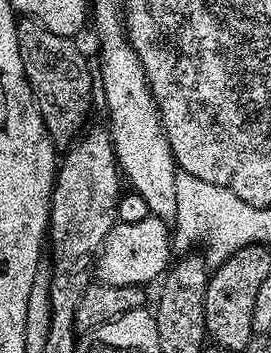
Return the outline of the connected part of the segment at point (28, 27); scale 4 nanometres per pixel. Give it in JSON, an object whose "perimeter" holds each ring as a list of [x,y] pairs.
{"perimeter":[[[17,19],[16,33],[18,54],[22,54],[24,73],[36,108],[42,114],[48,137],[57,149],[67,149],[89,123],[88,107],[92,104],[92,88],[94,92],[93,69],[92,72],[88,69],[88,60],[76,49],[75,39],[54,34],[54,30],[46,30],[46,26],[37,20]]]}

